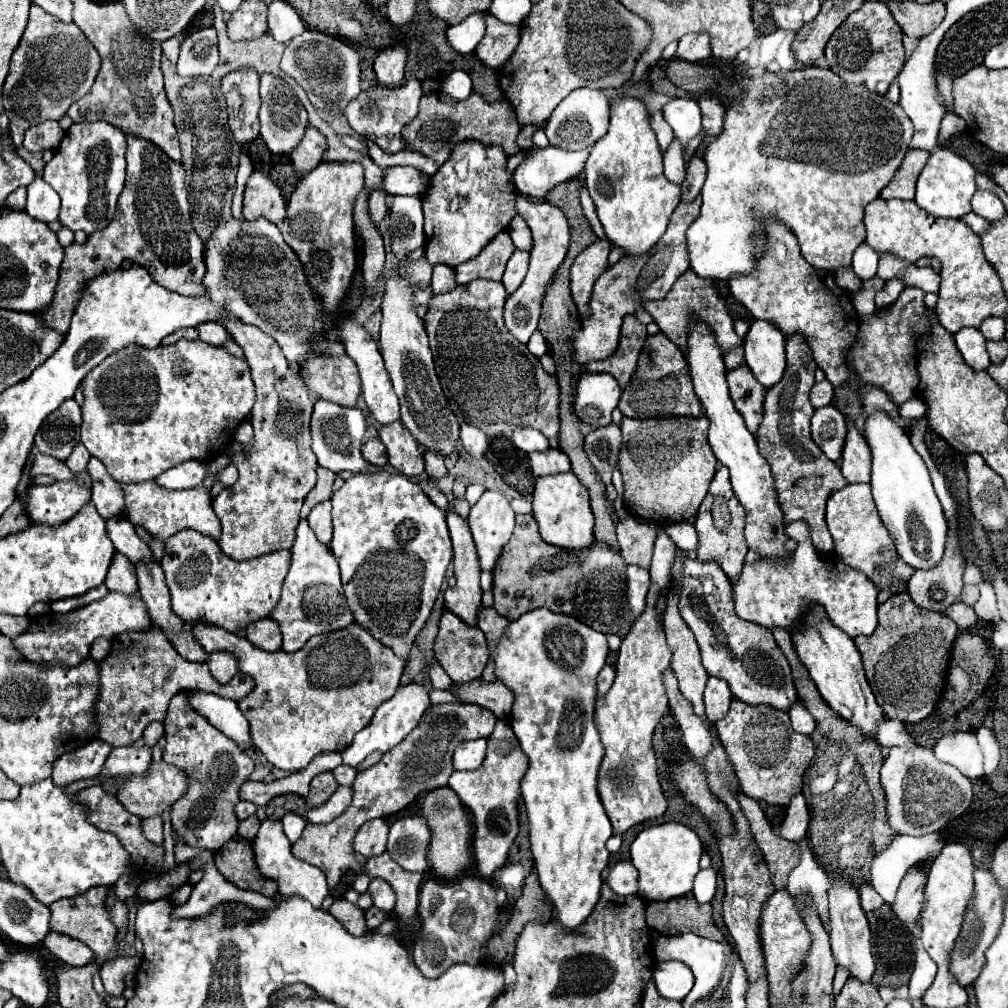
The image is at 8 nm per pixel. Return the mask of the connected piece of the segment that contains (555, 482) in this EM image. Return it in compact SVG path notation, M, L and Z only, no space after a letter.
M541 475L535 479L533 493L533 517L539 525L539 533L543 541L549 545L565 547L565 549L583 549L593 543L593 515L587 499L587 489L575 479L575 475Z

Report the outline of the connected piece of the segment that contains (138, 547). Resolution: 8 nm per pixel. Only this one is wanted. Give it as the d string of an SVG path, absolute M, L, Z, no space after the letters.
M121 515L107 519L107 535L113 539L115 549L125 557L129 557L131 563L153 561L153 555L147 543L139 539L139 535L135 533L135 527L131 527L131 523L127 523Z

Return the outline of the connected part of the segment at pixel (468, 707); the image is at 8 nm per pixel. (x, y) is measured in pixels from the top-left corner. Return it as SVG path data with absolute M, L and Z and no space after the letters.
M443 703L431 705L423 719L417 723L415 731L407 735L407 739L395 745L383 759L363 771L357 771L353 783L353 803L339 815L335 821L327 825L311 825L307 823L301 839L293 845L293 855L301 861L307 861L319 867L327 875L329 889L333 889L341 875L347 871L363 871L353 855L353 837L365 821L375 817L389 817L401 809L405 809L421 791L433 791L437 787L445 787L449 775L453 773L451 755L461 741L489 737L495 727L495 715L489 709L471 703Z

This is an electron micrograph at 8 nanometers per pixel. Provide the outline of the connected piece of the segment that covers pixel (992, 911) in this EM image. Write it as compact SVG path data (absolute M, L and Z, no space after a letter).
M975 869L975 889L977 889L975 905L965 913L961 935L951 953L951 973L963 987L979 977L985 963L985 951L999 935L999 927L1003 923L1003 891L995 885L995 879L991 877L989 871Z

